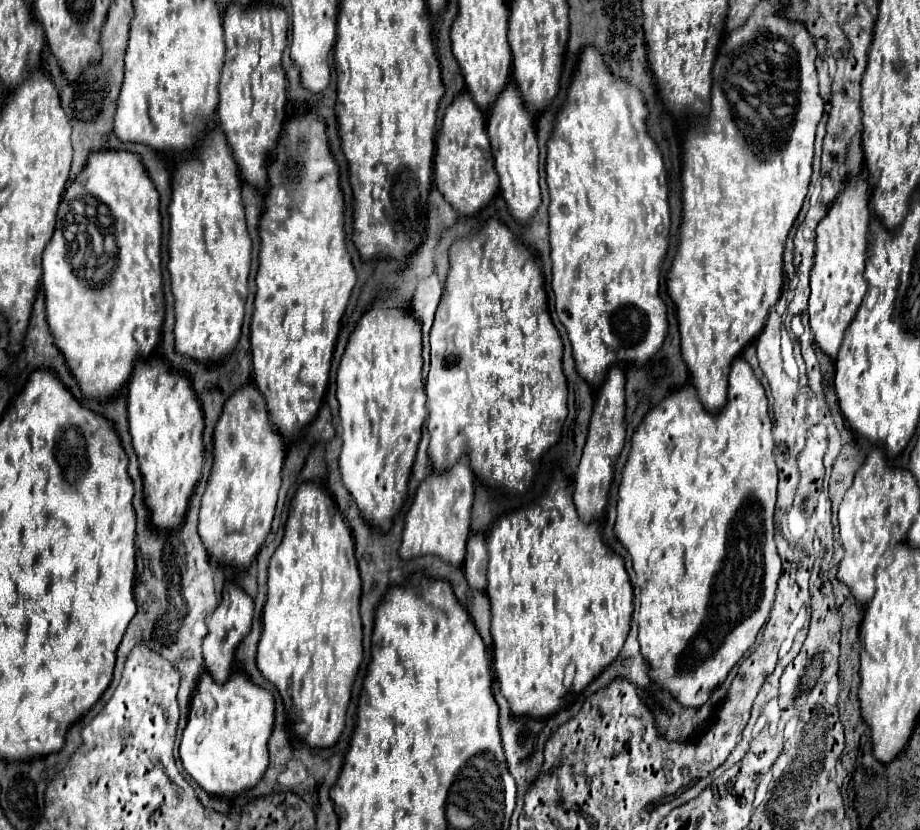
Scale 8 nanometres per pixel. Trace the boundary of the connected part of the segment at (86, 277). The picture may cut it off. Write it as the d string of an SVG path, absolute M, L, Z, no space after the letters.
M92 152L84 170L68 186L56 216L56 230L42 254L42 286L46 296L46 322L56 346L88 398L106 400L120 390L134 360L150 358L160 342L164 322L164 294L160 270L160 200L158 192L132 152Z

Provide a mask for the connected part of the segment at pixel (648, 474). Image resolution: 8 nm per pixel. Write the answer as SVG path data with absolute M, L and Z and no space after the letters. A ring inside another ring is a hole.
M734 358L730 364L728 376L728 402L718 412L708 412L698 400L696 388L684 384L682 388L670 392L660 404L656 404L638 424L632 434L632 448L622 470L622 480L618 486L618 518L616 518L616 536L626 546L632 556L634 572L642 592L640 614L638 614L638 642L644 660L650 666L654 682L658 682L666 692L670 692L682 706L700 708L710 694L726 680L732 666L744 656L744 652L754 644L756 634L768 620L768 614L774 604L776 584L782 572L780 556L774 544L774 506L776 506L776 486L778 486L778 468L774 462L774 440L772 440L772 422L768 416L768 402L764 396L762 384L752 374L752 368L744 358Z

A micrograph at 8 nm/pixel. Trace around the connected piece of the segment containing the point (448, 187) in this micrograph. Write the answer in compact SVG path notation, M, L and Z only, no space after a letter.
M462 90L448 106L442 126L436 134L434 182L440 194L460 216L476 214L498 192L498 176L494 172L494 156L486 136L484 112L478 108L468 90Z

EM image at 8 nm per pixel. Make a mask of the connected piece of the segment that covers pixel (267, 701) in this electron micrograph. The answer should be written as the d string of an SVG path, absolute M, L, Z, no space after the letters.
M232 670L224 684L202 672L192 694L188 724L180 742L180 758L188 776L212 796L234 796L260 782L268 764L268 740L274 728L274 698L254 686L242 670Z

